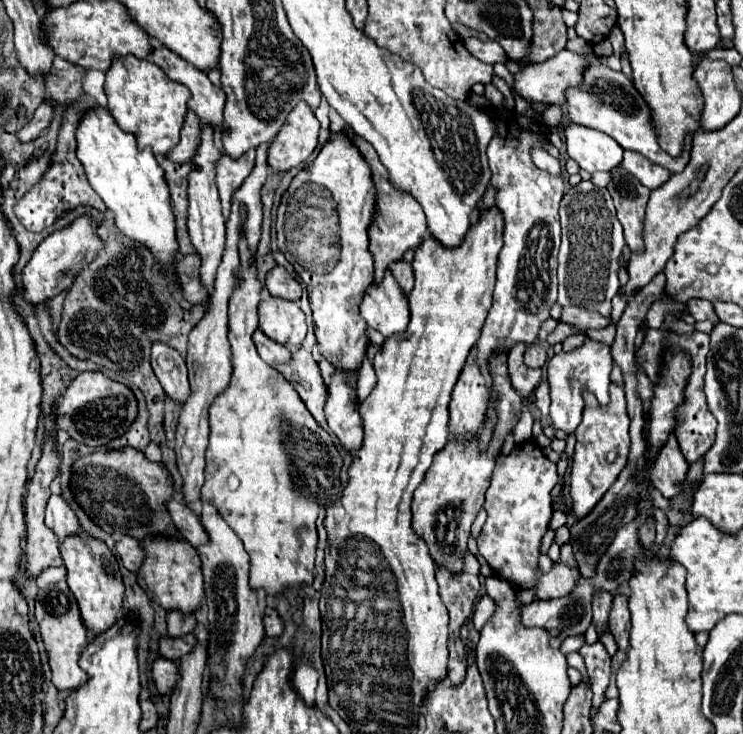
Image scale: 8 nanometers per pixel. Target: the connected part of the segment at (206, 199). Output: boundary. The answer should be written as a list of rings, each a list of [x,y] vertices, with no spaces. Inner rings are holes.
[[[204,125],[202,129],[202,143],[198,147],[198,153],[192,161],[194,169],[190,171],[188,177],[188,199],[190,199],[190,207],[188,207],[188,231],[190,231],[190,239],[196,247],[196,253],[202,257],[202,269],[200,269],[200,277],[202,283],[206,285],[208,293],[212,293],[212,283],[214,283],[214,273],[216,267],[220,265],[222,259],[222,251],[224,251],[224,241],[226,241],[226,221],[220,213],[220,199],[218,199],[218,191],[214,185],[214,161],[218,159],[218,149],[212,141],[212,129],[208,125]]]

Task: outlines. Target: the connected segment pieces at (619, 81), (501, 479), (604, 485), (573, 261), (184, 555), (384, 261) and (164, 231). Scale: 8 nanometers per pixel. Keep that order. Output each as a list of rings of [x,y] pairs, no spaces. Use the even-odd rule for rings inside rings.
[[[594,61],[594,65],[590,65],[590,69],[586,69],[584,73],[584,83],[580,87],[568,89],[566,99],[568,99],[566,105],[572,123],[598,129],[610,135],[622,145],[622,149],[636,151],[646,159],[650,159],[652,163],[666,167],[670,173],[680,173],[680,165],[688,163],[692,149],[692,135],[686,137],[682,153],[678,157],[670,157],[658,143],[658,135],[652,123],[652,113],[648,103],[642,99],[642,95],[634,89],[634,83],[624,73],[612,71],[608,65],[598,65],[598,61]]]
[[[524,441],[514,451],[502,457],[492,473],[490,487],[486,491],[484,509],[488,519],[478,535],[478,551],[492,567],[494,575],[508,581],[514,591],[532,589],[542,571],[538,569],[540,541],[550,525],[552,499],[550,491],[558,483],[556,463],[548,461],[536,443]]]
[[[612,383],[610,387],[610,403],[600,407],[592,393],[584,393],[584,415],[582,423],[576,429],[576,453],[572,457],[572,473],[570,473],[570,497],[572,497],[572,515],[576,521],[584,519],[602,499],[602,495],[612,487],[618,479],[620,471],[626,467],[628,451],[630,451],[630,437],[628,437],[628,413],[626,413],[626,399],[624,389]],[[614,451],[616,461],[608,463],[606,453]]]
[[[580,181],[576,187],[570,187],[560,201],[560,223],[562,245],[558,253],[558,303],[564,307],[576,305],[596,311],[602,317],[610,317],[612,297],[620,291],[618,271],[626,241],[608,189],[594,187],[592,181]]]
[[[122,537],[116,547],[118,547],[118,555],[122,557],[124,567],[128,571],[138,571],[138,583],[146,591],[150,601],[158,603],[166,611],[176,609],[182,615],[192,613],[202,605],[204,577],[202,577],[202,569],[200,569],[198,551],[192,545],[188,545],[186,541],[170,541],[166,537],[148,539],[148,541],[142,541],[142,545],[140,545],[140,541],[134,537]]]
[[[346,127],[346,133],[350,135],[350,139],[354,141],[354,145],[360,149],[360,153],[364,155],[364,159],[368,161],[368,165],[372,167],[372,177],[374,177],[374,185],[376,185],[376,219],[370,227],[370,247],[374,253],[374,265],[376,265],[376,273],[374,273],[374,281],[382,281],[386,269],[390,267],[390,263],[396,263],[404,257],[404,253],[418,245],[422,241],[422,237],[428,233],[426,229],[426,217],[422,207],[418,205],[418,201],[408,193],[408,191],[400,191],[394,185],[390,185],[390,177],[386,173],[386,167],[378,161],[378,153],[374,153],[374,149],[370,149],[370,145],[366,145],[366,141],[362,141],[358,135],[354,135],[354,131],[350,127]]]
[[[98,107],[92,109],[84,115],[84,119],[80,121],[80,127],[76,131],[76,139],[78,139],[78,159],[86,169],[86,177],[92,185],[92,189],[102,197],[102,201],[106,203],[106,207],[114,213],[114,221],[116,227],[130,239],[134,239],[136,243],[142,243],[156,259],[156,265],[170,289],[172,295],[182,293],[182,287],[178,285],[178,273],[174,269],[174,265],[178,263],[178,239],[176,239],[176,217],[172,211],[172,203],[170,203],[170,189],[168,183],[164,179],[164,171],[162,167],[156,163],[154,153],[150,149],[140,151],[136,145],[136,137],[130,133],[124,133],[114,117],[108,113],[106,107]]]

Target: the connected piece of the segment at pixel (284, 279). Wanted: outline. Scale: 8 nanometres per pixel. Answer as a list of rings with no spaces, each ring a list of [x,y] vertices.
[[[276,265],[272,271],[266,273],[266,289],[270,291],[272,297],[288,299],[288,301],[298,301],[302,297],[302,287],[296,279],[290,277],[290,273]]]

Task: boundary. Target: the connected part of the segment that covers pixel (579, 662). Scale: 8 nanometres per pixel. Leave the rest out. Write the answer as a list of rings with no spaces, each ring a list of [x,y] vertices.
[[[572,652],[566,656],[566,659],[569,667],[576,668],[580,671],[582,681],[590,683],[590,678],[587,674],[587,670],[584,666],[584,661],[581,655],[578,652]]]

